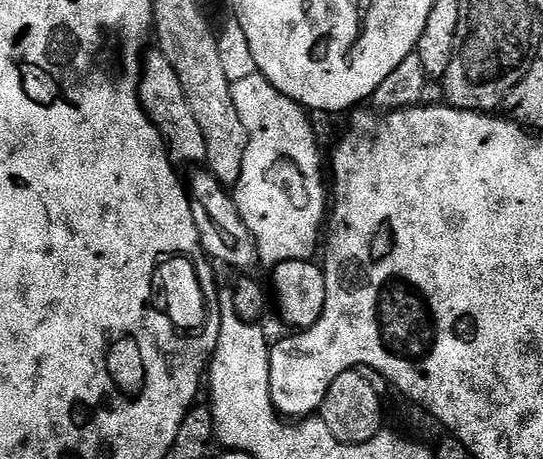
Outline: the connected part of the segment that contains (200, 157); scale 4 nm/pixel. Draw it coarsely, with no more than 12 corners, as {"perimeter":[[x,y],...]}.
{"perimeter":[[143,60],[141,105],[174,161],[202,163],[207,142],[179,74]]}

